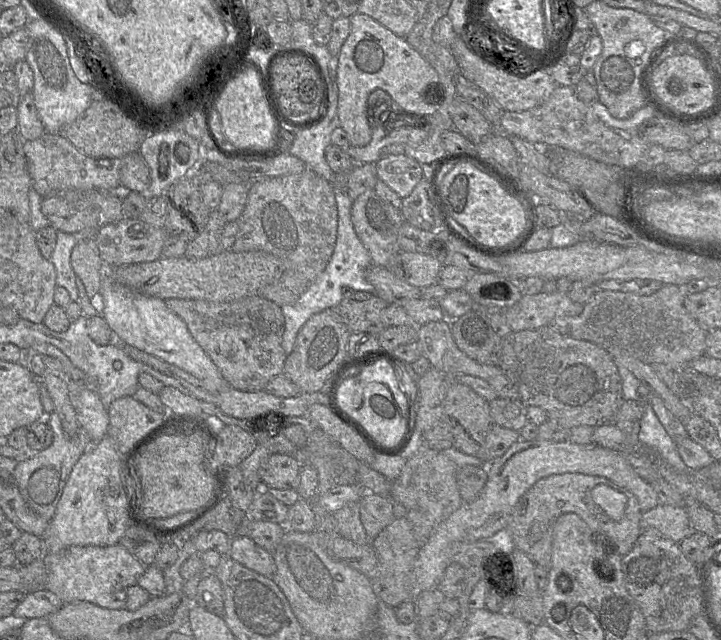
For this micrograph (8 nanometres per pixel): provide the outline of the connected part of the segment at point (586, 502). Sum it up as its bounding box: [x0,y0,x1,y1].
[507,473,641,568]

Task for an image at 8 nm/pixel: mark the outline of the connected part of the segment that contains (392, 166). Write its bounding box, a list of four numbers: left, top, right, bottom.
[374,155,423,198]

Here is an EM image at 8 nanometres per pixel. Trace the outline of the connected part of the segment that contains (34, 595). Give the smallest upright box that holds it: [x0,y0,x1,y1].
[12,589,63,619]

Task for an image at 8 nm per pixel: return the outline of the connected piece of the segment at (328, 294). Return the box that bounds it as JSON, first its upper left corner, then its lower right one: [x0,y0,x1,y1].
[281,187,375,356]

